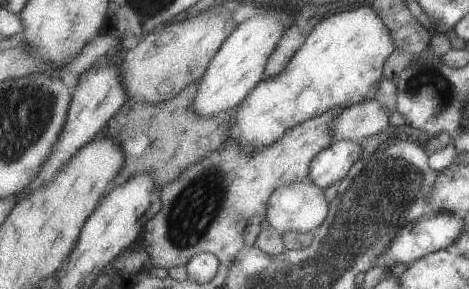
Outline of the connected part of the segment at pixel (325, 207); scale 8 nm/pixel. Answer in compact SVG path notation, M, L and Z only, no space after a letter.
M310 177L276 190L269 200L267 220L281 233L315 231L329 216L331 203Z

